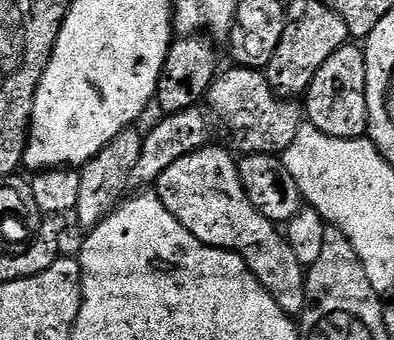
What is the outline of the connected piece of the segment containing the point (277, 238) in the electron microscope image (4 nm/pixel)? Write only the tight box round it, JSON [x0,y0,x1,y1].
[154,145,308,317]

